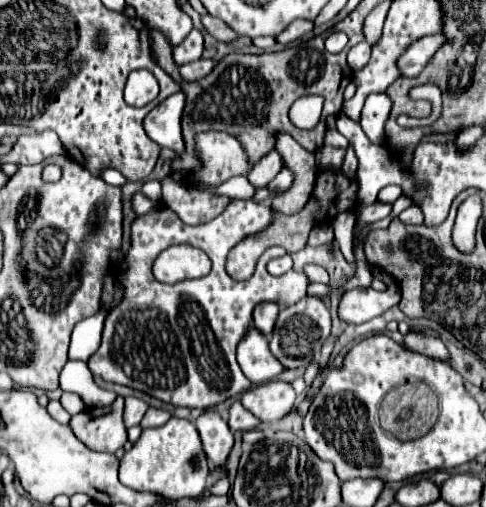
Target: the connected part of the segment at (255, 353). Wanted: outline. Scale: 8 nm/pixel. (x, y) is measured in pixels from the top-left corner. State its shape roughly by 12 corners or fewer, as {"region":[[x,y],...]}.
{"region":[[255,326],[237,346],[237,362],[251,384],[285,370]]}

